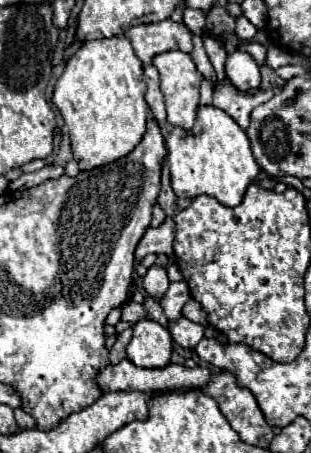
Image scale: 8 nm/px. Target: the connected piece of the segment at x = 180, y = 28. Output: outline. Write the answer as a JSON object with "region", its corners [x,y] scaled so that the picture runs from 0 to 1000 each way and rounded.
{"region":[[[547,40],[502,53],[424,57],[405,71],[405,84],[418,84],[437,124],[463,141],[482,141],[502,119],[540,115],[540,110],[579,110],[611,119],[624,106],[617,79],[624,75],[592,53],[572,53]]]}

